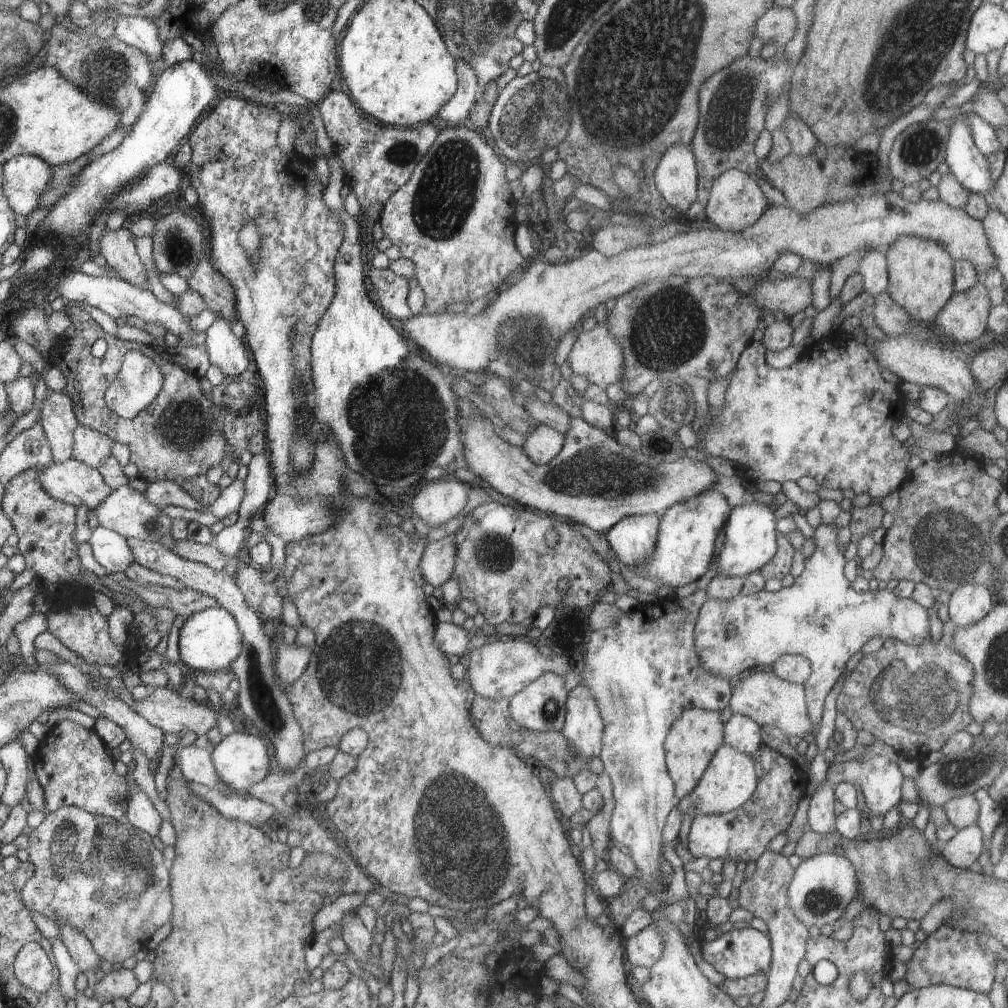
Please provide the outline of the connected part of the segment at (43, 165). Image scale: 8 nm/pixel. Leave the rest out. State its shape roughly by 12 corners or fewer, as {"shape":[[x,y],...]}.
{"shape":[[34,155],[4,163],[13,211],[25,217],[52,187],[53,167]]}

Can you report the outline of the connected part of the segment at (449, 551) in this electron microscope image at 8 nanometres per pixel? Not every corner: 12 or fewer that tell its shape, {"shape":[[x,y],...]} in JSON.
{"shape":[[430,541],[421,559],[422,576],[434,588],[453,576],[457,541]]}

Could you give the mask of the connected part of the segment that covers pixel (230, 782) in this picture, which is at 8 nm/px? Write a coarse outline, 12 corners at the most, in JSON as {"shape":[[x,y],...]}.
{"shape":[[231,733],[211,749],[222,784],[238,793],[268,775],[264,738]]}

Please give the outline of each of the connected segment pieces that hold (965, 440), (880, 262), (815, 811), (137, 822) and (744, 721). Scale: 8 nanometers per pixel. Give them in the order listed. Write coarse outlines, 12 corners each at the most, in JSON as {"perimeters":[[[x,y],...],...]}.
{"perimeters":[[[982,427],[958,435],[958,449],[994,460],[1007,455],[1004,444]],[[870,250],[860,261],[864,288],[872,296],[889,285],[885,250]],[[836,785],[818,786],[807,819],[818,834],[835,832]],[[130,781],[128,822],[156,836],[163,818],[136,784]],[[733,714],[723,723],[723,744],[752,755],[764,746],[761,726]]]}

